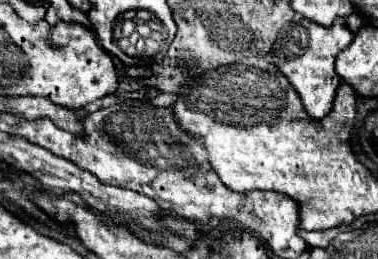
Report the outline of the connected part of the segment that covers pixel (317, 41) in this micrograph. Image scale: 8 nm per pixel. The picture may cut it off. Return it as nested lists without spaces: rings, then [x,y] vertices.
[[[337,17],[331,27],[317,25],[309,19],[295,19],[281,29],[281,33],[277,35],[277,41],[273,43],[273,49],[271,49],[273,59],[271,61],[291,81],[291,85],[295,87],[295,91],[299,93],[299,97],[303,101],[303,107],[315,119],[325,117],[333,107],[335,91],[341,81],[339,75],[335,73],[335,57],[351,41],[353,41],[353,33],[349,31],[345,19]]]

